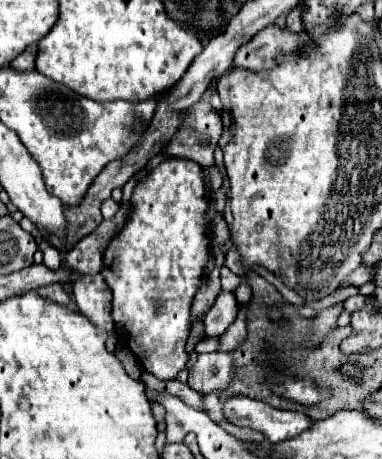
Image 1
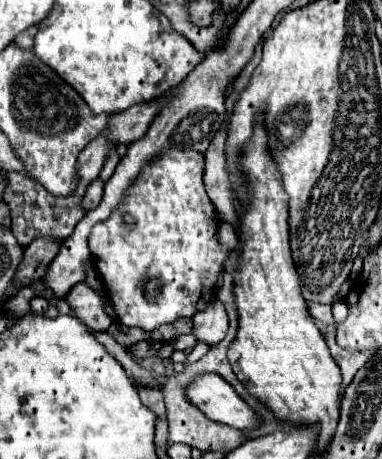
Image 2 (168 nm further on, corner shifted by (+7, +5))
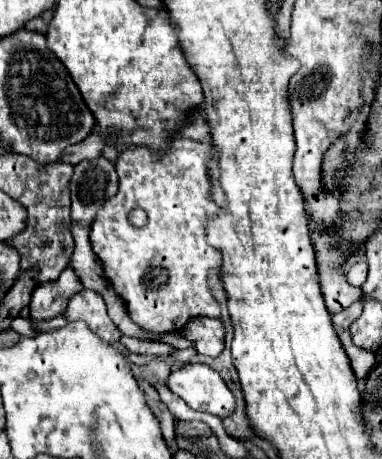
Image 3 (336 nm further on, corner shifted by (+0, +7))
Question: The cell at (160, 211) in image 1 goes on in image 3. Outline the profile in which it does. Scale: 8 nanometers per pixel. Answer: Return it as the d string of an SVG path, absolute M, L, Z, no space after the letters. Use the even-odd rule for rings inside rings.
M174 138L160 158L156 158L154 152L144 146L126 148L116 162L116 172L120 178L118 192L98 210L90 228L92 248L104 266L106 278L126 302L132 322L154 334L178 332L190 318L196 316L220 316L220 304L208 286L208 272L222 268L220 250L206 242L208 218L216 216L220 210L220 206L212 200L212 184L208 176L212 148L214 146L210 142L194 142L186 138ZM136 206L148 214L148 224L144 228L134 228L128 224L128 212Z

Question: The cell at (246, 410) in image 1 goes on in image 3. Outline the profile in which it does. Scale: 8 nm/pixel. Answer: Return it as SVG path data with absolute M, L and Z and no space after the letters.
M188 364L174 370L168 378L168 388L192 410L210 412L222 420L236 410L232 390L224 384L222 376L206 364Z

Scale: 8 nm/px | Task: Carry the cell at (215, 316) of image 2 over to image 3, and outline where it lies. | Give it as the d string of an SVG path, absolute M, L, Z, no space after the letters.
M200 316L200 318L192 318L184 328L182 328L182 336L190 338L196 342L196 350L204 356L220 356L220 352L224 350L224 324L220 318L208 318L208 316Z

